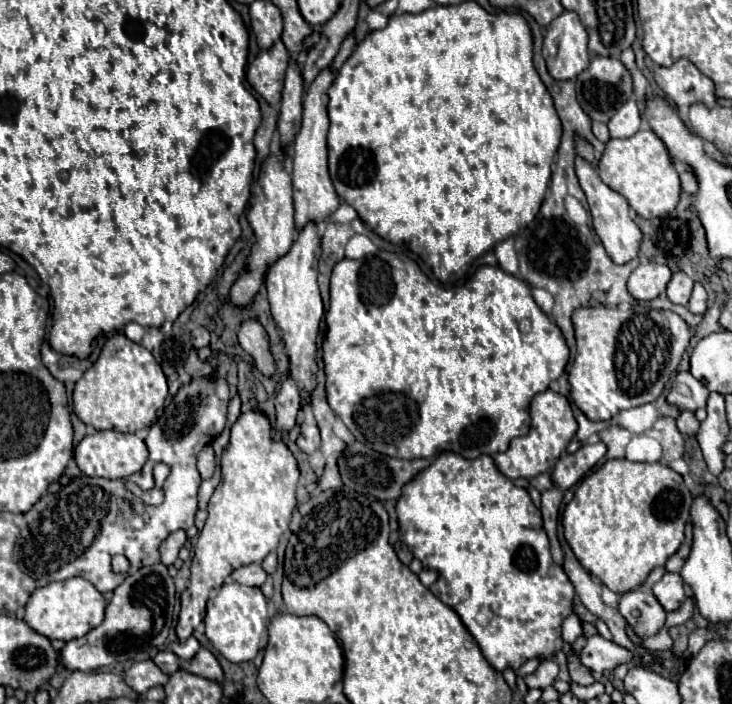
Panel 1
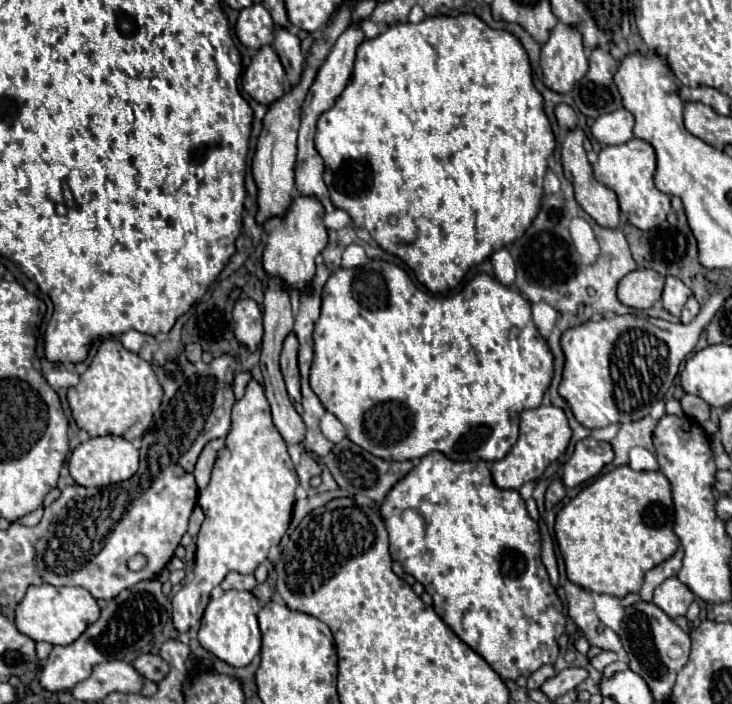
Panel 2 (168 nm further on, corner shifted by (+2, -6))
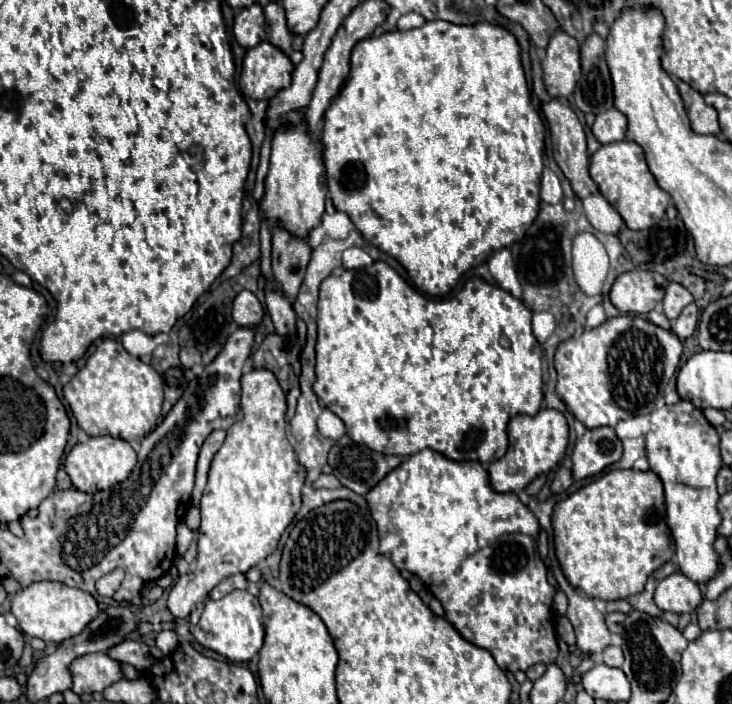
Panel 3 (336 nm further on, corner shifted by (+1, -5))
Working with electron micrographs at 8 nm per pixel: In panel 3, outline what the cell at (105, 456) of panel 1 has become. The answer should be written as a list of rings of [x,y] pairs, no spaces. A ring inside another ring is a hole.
[[[105,435],[105,437],[91,437],[87,443],[77,443],[65,457],[65,471],[71,477],[75,489],[83,493],[97,493],[117,483],[123,483],[131,475],[135,463],[137,463],[137,453],[127,441]]]

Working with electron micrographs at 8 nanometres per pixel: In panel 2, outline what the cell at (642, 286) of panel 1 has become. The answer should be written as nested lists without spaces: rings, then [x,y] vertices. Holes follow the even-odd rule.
[[[644,268],[644,270],[634,270],[626,274],[620,284],[618,284],[618,298],[624,306],[630,308],[650,308],[656,300],[660,300],[664,288],[664,276]]]

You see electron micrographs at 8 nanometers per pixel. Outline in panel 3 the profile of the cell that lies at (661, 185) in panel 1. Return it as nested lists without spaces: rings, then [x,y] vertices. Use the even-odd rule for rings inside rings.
[[[615,141],[609,145],[601,145],[591,155],[589,173],[599,187],[599,193],[617,209],[617,213],[623,217],[629,229],[641,231],[641,229],[653,227],[665,215],[665,209],[671,197],[657,185],[653,173],[647,167],[643,149],[637,143]]]

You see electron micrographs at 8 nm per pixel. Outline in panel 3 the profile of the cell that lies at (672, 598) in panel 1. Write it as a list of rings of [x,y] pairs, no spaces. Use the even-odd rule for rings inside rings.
[[[681,571],[671,573],[663,581],[659,581],[655,589],[655,603],[661,611],[673,613],[691,613],[701,605],[703,597],[699,585],[685,577]]]

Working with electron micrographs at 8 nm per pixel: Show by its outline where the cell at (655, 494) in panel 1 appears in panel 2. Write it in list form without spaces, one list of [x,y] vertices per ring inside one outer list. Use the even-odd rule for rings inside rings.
[[[618,466],[598,476],[558,512],[556,540],[564,562],[568,550],[566,574],[570,582],[580,584],[584,590],[612,594],[618,598],[638,592],[642,588],[644,574],[668,560],[680,546],[680,538],[674,534],[674,500],[668,478],[662,472],[636,472],[630,466]]]

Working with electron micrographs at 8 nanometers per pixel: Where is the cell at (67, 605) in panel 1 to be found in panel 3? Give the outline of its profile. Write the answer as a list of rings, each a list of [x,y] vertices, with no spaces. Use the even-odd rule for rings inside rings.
[[[37,581],[17,591],[17,595],[11,601],[11,613],[17,617],[19,627],[25,635],[39,637],[47,643],[61,643],[79,635],[87,627],[87,623],[91,623],[97,617],[99,607],[97,601],[81,589],[73,589],[57,581]]]

